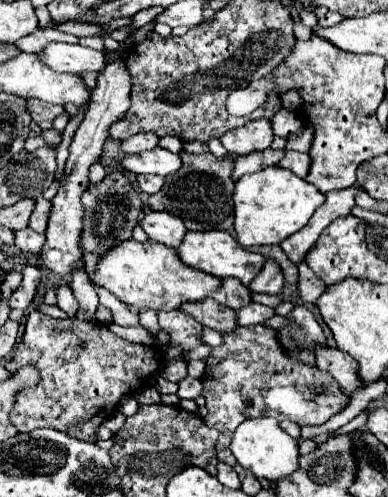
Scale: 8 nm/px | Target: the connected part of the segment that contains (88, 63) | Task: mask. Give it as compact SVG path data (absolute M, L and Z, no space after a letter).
M49 44L39 58L57 72L99 72L105 64L105 56L99 50L85 48L81 44Z

